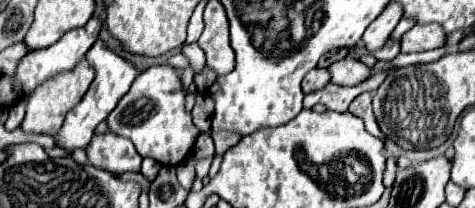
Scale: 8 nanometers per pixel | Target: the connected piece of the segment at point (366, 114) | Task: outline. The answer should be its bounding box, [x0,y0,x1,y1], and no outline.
[349,93,385,141]

